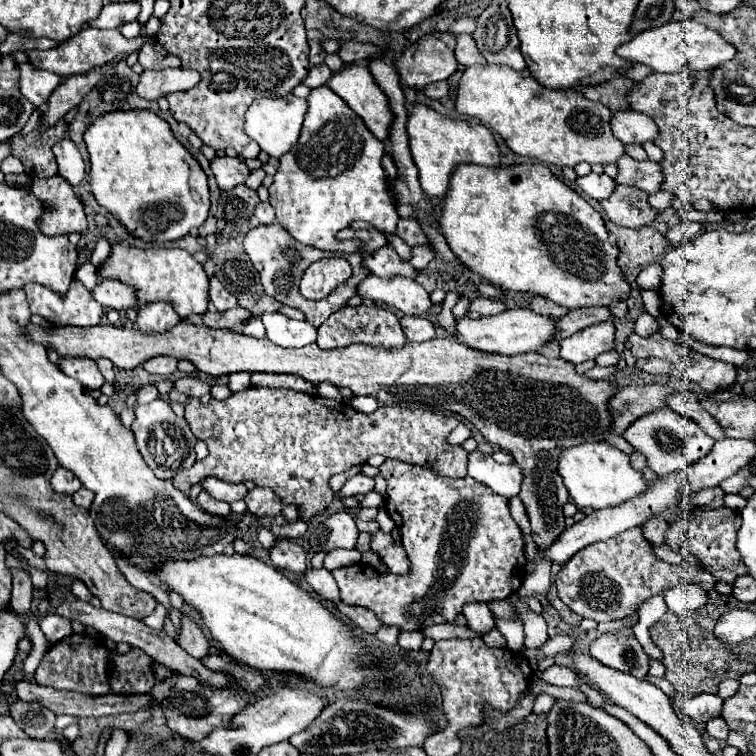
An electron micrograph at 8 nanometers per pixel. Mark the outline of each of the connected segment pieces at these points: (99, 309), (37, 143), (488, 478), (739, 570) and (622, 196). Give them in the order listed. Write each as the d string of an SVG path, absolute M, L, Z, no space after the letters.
M75 278L65 298L39 284L27 284L27 302L33 314L43 316L53 326L97 326L103 318L103 306L91 298L91 292Z
M61 120L57 126L45 132L39 132L37 128L27 136L17 134L15 138L11 138L13 156L23 162L25 172L31 178L51 178L57 174L57 162L51 148L55 140L63 138L65 128L67 128L67 122Z
M475 450L469 454L469 476L477 482L493 488L493 492L513 498L521 490L523 472L521 468L513 464L497 464L491 456Z
M727 506L715 508L715 510L695 510L683 516L681 520L669 524L665 532L665 544L681 554L695 556L707 572L715 576L715 580L723 580L727 584L735 582L737 576L747 574L747 566L743 564L743 558L739 556L735 548L735 536L739 530L739 514Z
M617 186L609 198L601 200L601 206L617 226L641 228L657 218L657 212L647 204L647 192L633 186Z

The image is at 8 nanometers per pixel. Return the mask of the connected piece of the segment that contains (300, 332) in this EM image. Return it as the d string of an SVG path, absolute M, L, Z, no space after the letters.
M281 312L263 314L261 320L265 324L267 338L273 344L287 346L287 348L301 348L301 346L313 344L317 340L317 328L313 324L291 320L287 316L283 316Z

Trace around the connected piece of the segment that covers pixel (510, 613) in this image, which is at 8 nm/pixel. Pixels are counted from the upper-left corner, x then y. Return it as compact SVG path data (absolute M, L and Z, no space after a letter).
M495 600L491 604L487 604L489 610L497 616L497 618L503 618L503 620L515 620L517 614L513 610L513 606L507 602L507 600Z

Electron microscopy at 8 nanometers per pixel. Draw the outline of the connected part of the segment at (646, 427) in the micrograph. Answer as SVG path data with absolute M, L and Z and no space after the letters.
M663 406L657 412L649 412L647 416L641 416L635 420L623 434L621 434L637 452L641 452L647 458L647 466L661 478L663 474L677 472L685 468L691 462L697 462L699 458L707 456L707 452L713 448L715 440L707 436L693 420L679 416L671 408Z

